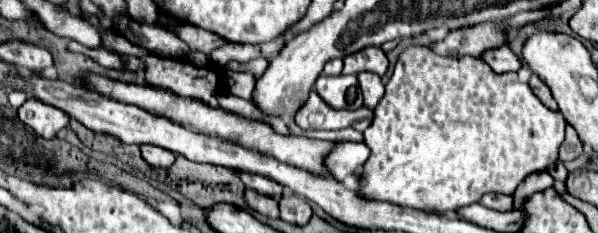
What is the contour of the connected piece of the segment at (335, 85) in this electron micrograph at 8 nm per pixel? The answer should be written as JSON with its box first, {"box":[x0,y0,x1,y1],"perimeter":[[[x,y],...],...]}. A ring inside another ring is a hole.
{"box":[314,76,362,110],"perimeter":[[[320,76],[314,84],[318,96],[334,110],[356,110],[362,106],[356,76]]]}

